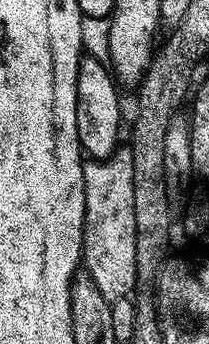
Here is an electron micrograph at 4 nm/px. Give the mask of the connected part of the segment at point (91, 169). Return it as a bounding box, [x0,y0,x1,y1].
[83,146,137,302]

